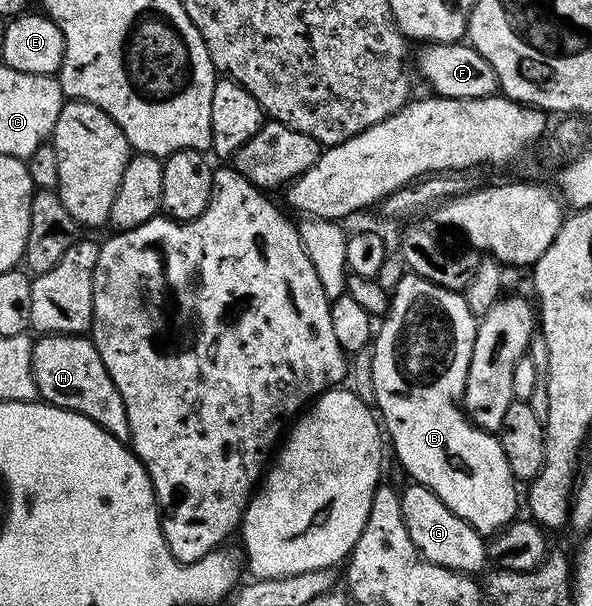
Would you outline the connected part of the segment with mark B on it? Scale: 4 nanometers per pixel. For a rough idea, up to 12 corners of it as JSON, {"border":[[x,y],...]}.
{"border":[[406,274],[374,333],[374,407],[414,483],[484,538],[520,515],[463,411],[477,319]]}

